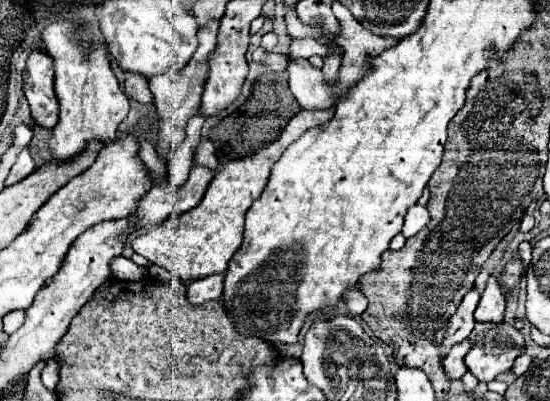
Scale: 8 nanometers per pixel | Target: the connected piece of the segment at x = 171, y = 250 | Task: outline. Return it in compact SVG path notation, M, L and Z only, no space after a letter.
M301 110L297 116L289 120L279 140L269 144L267 148L259 150L257 154L241 160L231 160L217 170L217 176L211 180L201 204L185 214L169 216L157 228L133 238L131 248L145 256L151 264L167 268L173 276L181 278L183 282L193 282L211 274L223 274L231 256L237 252L237 244L243 242L243 220L245 212L253 204L261 190L269 180L269 172L277 158L293 144L299 136L303 136L309 128L321 126L333 118L331 110Z

